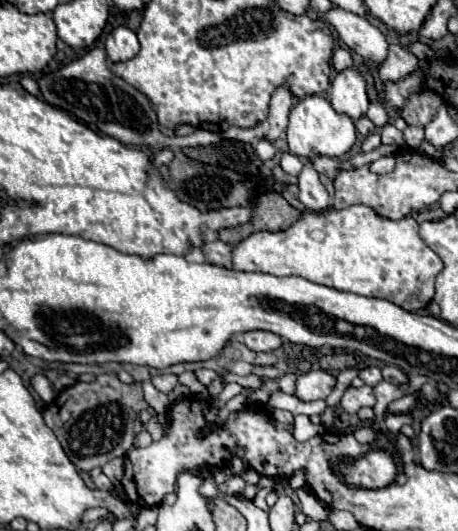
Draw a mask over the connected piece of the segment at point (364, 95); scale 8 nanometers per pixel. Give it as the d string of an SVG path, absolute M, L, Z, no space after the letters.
M343 69L331 83L331 105L337 113L349 115L353 121L369 109L369 93L365 77L355 69Z

